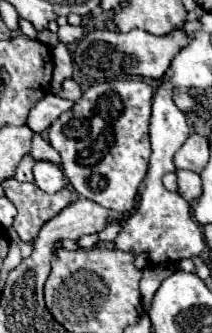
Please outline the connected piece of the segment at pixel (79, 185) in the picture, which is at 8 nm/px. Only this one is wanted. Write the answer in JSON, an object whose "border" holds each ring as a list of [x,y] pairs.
{"border":[[[111,80],[93,84],[75,102],[69,112],[63,112],[49,128],[49,144],[59,152],[61,166],[69,178],[73,190],[87,200],[101,204],[103,208],[127,212],[133,210],[139,196],[139,186],[149,168],[149,112],[151,112],[153,88],[141,80]]]}

